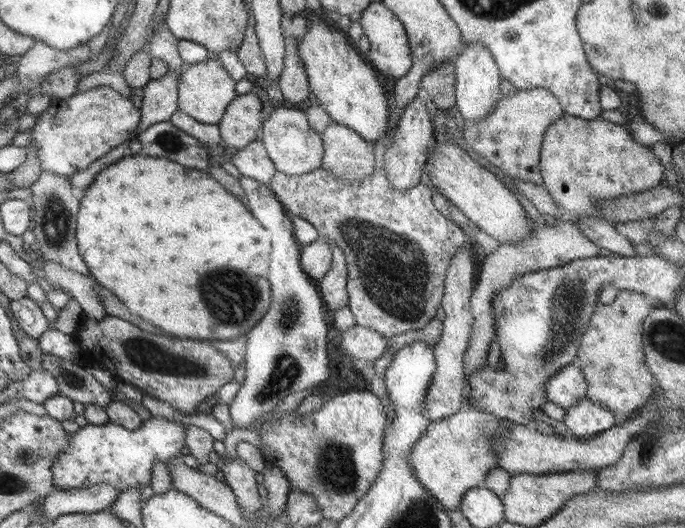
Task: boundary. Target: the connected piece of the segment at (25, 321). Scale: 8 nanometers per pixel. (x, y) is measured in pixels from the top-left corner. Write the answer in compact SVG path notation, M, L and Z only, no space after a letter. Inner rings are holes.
M28 297L18 301L12 301L8 313L14 316L22 329L34 338L34 340L38 341L38 338L46 330L52 328L52 324L46 319L38 304Z

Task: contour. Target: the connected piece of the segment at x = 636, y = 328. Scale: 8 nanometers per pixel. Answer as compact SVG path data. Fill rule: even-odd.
M622 290L612 304L602 305L598 303L595 306L594 312L590 313L590 324L582 335L574 364L578 365L588 382L588 399L598 403L600 407L612 411L616 424L624 424L639 408L649 407L655 396L656 379L645 364L644 345L642 345L642 324L647 319L648 313L655 307L656 304L646 295L640 292Z

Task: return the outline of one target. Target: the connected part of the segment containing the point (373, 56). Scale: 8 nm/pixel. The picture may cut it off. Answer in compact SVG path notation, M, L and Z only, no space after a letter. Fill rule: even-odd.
M373 1L362 12L360 22L364 36L370 42L370 50L367 53L369 64L378 74L392 82L396 82L401 76L408 74L413 63L412 52L405 27L400 23L398 17L381 1Z

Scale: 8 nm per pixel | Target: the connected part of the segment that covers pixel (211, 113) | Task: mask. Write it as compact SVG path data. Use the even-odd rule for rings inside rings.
M216 55L206 58L204 62L186 65L178 82L178 108L202 124L217 125L222 120L228 105L237 97L236 82L220 64Z

